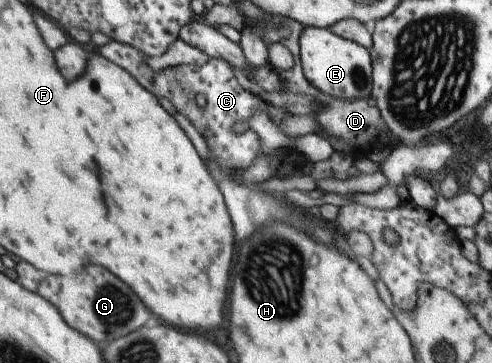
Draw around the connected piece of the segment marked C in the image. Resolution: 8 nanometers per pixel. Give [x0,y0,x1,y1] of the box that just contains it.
[100,41,289,171]

